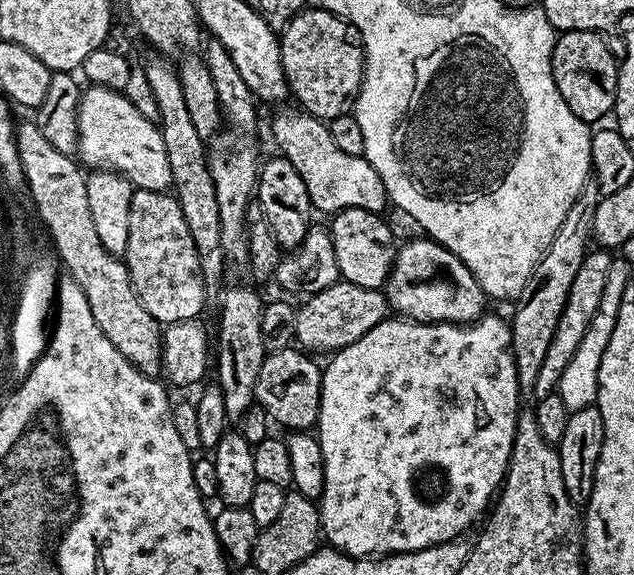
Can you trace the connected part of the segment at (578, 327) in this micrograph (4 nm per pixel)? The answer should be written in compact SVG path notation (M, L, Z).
M596 248L589 251L582 264L579 265L578 273L574 276L570 292L567 294L566 307L563 309L562 316L559 317L554 339L551 341L549 351L546 352L545 359L542 360L541 371L538 372L537 383L531 395L536 402L541 402L546 396L557 391L562 372L577 354L577 350L581 346L582 340L585 339L585 334L589 330L596 312L598 312L604 292L604 283L606 283L606 276L613 259L609 249Z

